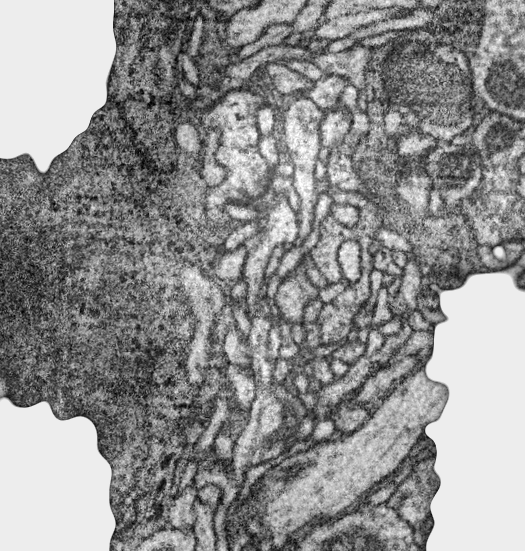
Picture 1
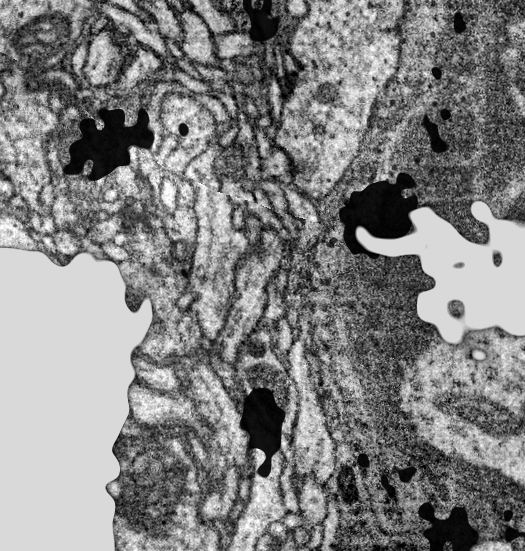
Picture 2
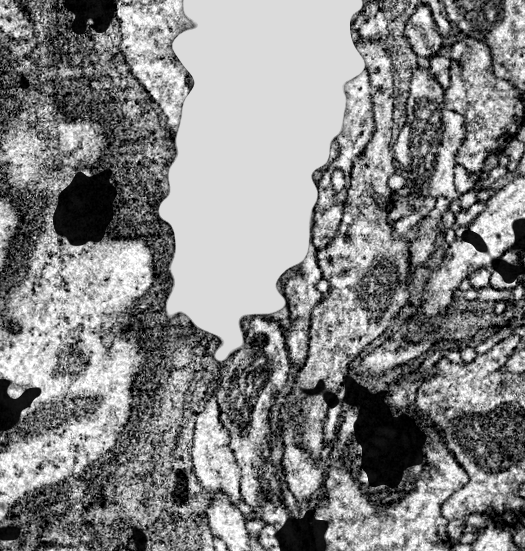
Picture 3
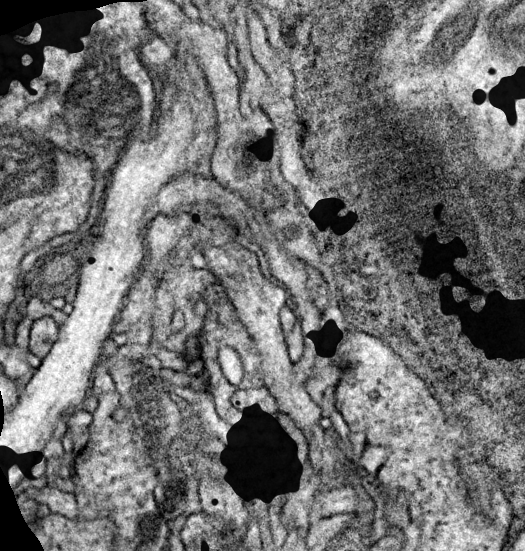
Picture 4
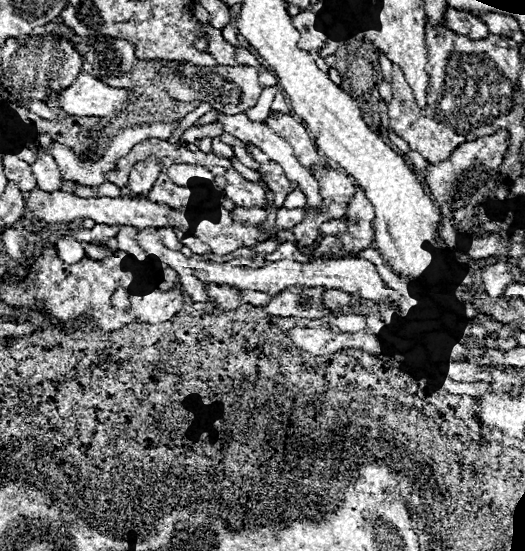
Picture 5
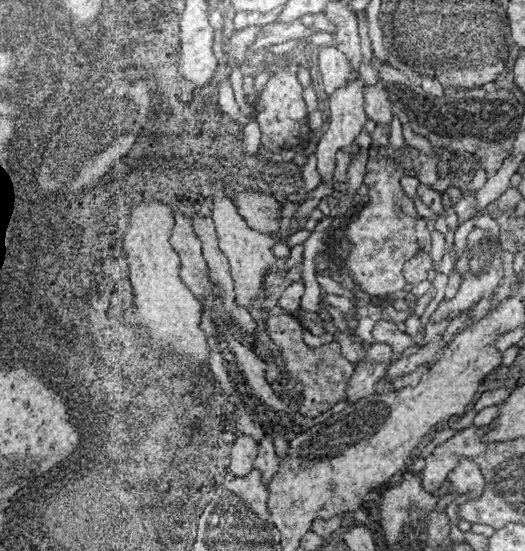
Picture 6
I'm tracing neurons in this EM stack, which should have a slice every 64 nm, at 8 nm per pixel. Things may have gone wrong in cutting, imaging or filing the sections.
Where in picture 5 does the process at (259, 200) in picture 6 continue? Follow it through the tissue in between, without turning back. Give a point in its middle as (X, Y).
(224, 296)

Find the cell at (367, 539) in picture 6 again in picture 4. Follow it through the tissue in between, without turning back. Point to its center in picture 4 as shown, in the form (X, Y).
(157, 53)

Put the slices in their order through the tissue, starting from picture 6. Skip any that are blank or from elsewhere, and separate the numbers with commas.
6, 1, 5, 4, 2, 3

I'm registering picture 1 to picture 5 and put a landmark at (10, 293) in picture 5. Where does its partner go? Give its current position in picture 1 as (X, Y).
(214, 61)

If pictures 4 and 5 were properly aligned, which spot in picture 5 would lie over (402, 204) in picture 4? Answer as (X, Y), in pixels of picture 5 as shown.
(269, 409)

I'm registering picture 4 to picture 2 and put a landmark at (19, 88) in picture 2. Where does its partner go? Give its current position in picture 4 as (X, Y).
(131, 522)

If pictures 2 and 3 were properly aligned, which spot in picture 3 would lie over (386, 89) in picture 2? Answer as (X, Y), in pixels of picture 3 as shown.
(138, 78)

